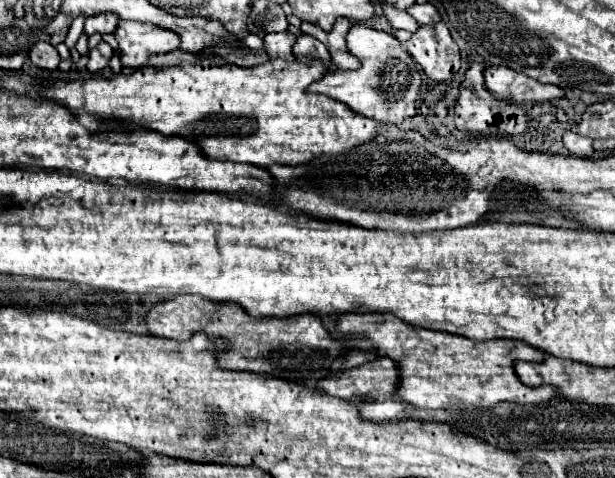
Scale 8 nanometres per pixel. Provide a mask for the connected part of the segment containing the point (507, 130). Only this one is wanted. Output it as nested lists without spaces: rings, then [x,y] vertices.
[[[473,63],[465,71],[465,79],[459,85],[459,99],[455,103],[455,125],[461,131],[471,133],[501,133],[501,135],[519,135],[527,129],[527,117],[525,111],[509,101],[499,101],[495,95],[491,95],[483,85],[483,69],[485,63]]]

